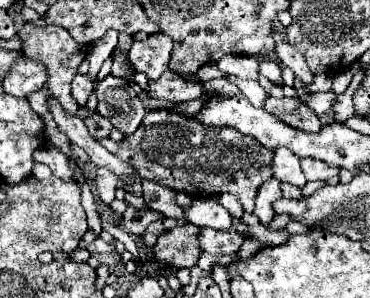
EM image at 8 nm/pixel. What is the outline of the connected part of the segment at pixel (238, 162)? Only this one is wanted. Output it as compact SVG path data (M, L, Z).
M173 110L147 112L139 132L135 132L135 136L127 136L121 144L115 144L111 138L103 138L99 142L123 162L135 166L141 178L169 186L177 192L187 192L193 198L209 198L229 192L239 198L245 212L253 212L259 186L273 176L273 150L267 148L265 166L265 148L255 138L227 126L205 126L195 118Z

